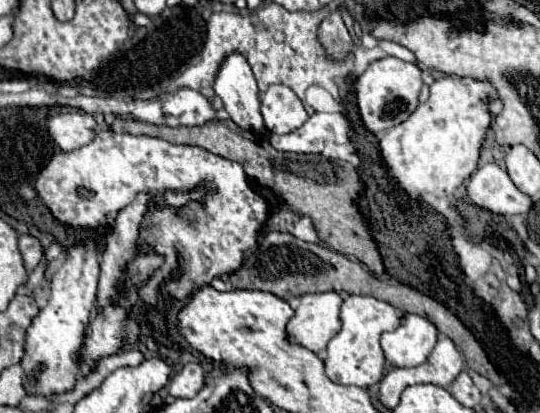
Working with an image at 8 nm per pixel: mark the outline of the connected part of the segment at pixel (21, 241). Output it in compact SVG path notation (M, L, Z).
M20 234L18 238L18 246L20 246L20 252L22 252L22 258L24 258L24 264L26 264L26 270L32 272L38 262L42 260L42 242L36 238L36 236L30 236L30 234Z

